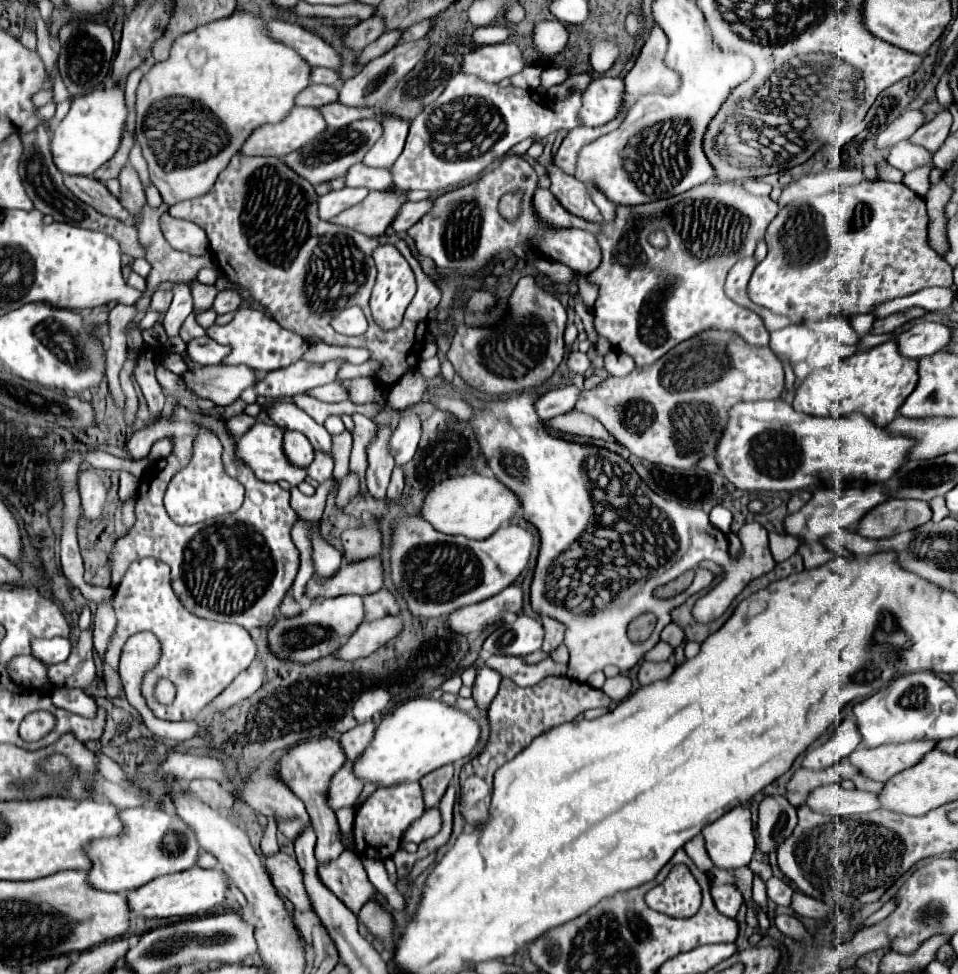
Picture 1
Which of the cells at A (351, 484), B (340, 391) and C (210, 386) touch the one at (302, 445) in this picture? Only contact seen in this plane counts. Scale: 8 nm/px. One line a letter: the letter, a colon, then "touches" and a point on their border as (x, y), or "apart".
A: apart
B: apart
C: apart

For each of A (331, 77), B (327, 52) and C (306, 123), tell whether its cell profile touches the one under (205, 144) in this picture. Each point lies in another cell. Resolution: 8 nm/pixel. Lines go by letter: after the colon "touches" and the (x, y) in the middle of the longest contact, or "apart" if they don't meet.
A: touches (310, 75)
B: touches (289, 45)
C: touches (264, 125)

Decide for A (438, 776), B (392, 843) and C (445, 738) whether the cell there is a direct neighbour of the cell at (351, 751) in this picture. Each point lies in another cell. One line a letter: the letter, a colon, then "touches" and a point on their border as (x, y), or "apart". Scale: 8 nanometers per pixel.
A: apart
B: apart
C: touches (369, 742)

